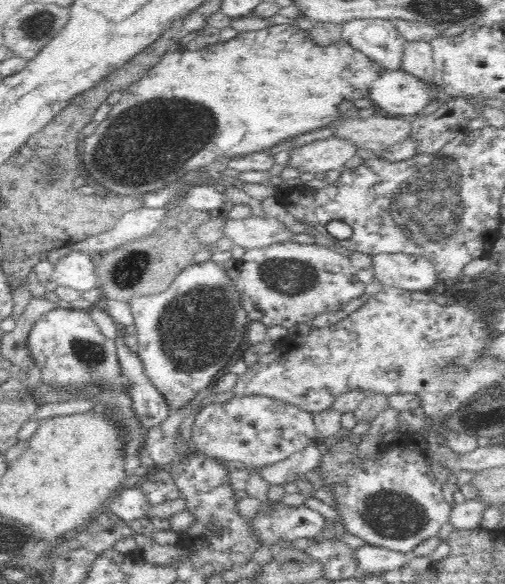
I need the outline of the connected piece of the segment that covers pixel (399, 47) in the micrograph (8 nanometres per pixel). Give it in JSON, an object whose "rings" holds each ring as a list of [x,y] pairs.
{"rings":[[[391,19],[353,20],[343,23],[342,38],[373,61],[381,64],[386,71],[402,68],[407,40],[400,34]]]}

